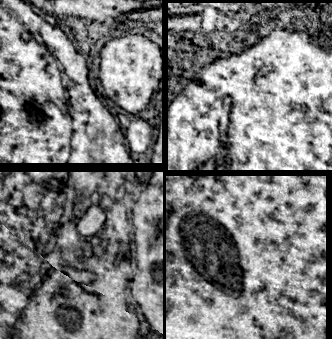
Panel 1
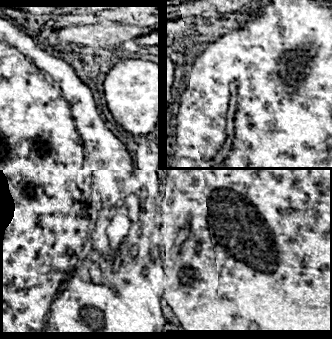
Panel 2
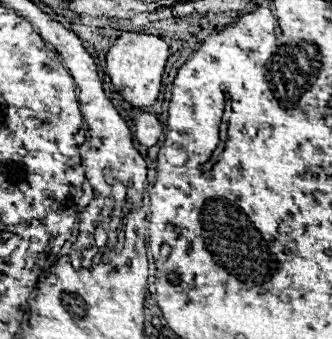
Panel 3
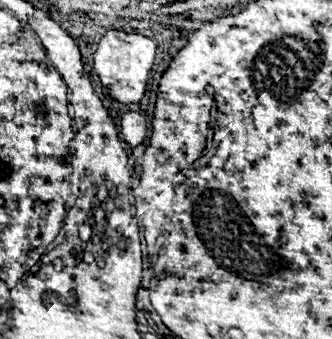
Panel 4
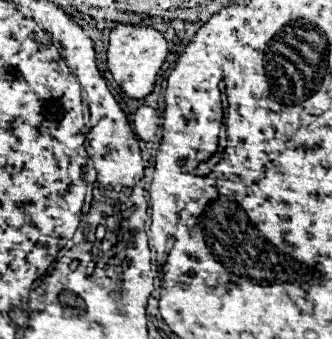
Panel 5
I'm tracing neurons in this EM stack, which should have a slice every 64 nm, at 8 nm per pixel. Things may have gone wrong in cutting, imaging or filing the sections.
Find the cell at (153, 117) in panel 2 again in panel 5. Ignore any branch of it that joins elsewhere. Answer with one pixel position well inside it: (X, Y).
(135, 54)

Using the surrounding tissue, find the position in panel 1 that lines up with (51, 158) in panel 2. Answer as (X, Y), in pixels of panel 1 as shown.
(41, 123)

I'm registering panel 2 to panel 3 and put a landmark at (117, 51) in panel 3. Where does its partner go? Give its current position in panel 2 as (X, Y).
(113, 75)

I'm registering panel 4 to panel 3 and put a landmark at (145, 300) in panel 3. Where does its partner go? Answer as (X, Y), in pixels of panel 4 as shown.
(137, 292)

